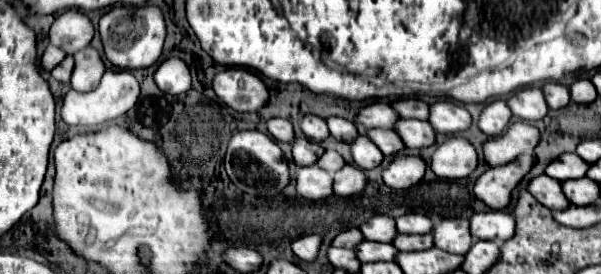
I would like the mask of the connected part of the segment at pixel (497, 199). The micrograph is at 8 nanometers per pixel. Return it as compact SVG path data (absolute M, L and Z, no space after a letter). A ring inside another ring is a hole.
M523 153L517 159L509 161L507 165L489 167L473 187L477 199L481 199L491 209L503 209L511 201L511 191L523 179L523 175L531 169L533 155Z

